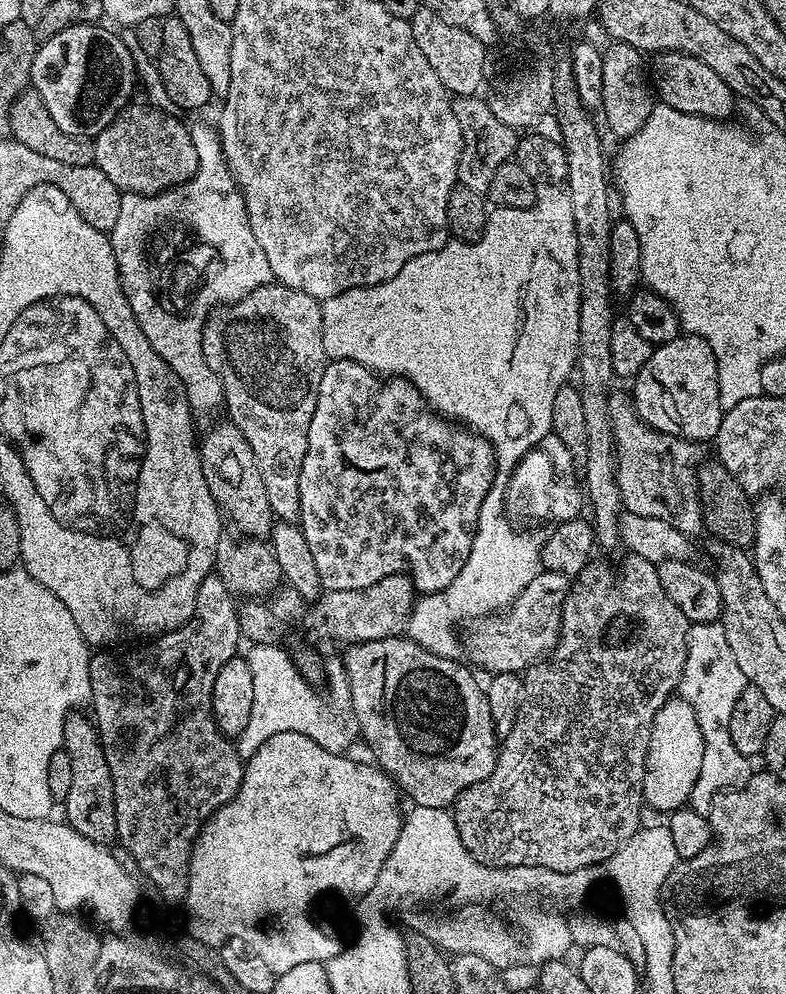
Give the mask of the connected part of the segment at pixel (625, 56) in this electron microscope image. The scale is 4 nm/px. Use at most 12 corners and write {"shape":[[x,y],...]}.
{"shape":[[603,51],[600,110],[620,140],[656,103],[643,53]]}

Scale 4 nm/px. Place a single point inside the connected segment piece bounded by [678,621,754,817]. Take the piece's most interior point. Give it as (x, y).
(712, 681)

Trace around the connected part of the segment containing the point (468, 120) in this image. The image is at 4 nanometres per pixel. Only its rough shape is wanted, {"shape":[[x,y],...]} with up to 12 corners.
{"shape":[[479,95],[452,101],[461,188],[487,194],[518,132]]}

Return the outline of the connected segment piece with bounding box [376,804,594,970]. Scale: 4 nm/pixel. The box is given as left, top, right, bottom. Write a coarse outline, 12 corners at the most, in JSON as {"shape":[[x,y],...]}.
{"shape":[[412,804],[386,903],[433,904],[440,948],[564,960],[592,868],[494,868]]}

